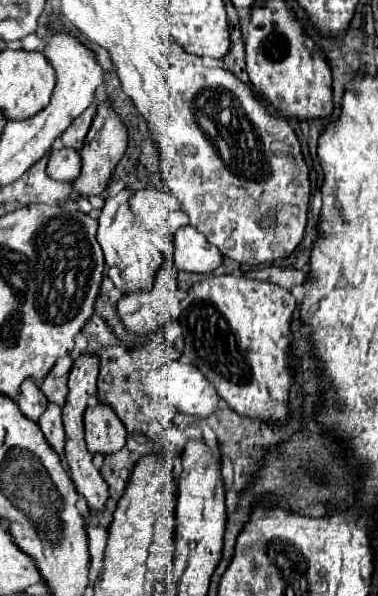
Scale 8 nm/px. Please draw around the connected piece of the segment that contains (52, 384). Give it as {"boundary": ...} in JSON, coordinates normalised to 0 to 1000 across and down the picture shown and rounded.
{"boundary":[[[127,626],[106,646],[106,653],[116,656],[116,663],[127,666],[127,673],[148,676],[148,680],[169,680],[175,673],[175,663],[180,663],[180,649],[175,649],[175,636],[180,629],[164,629],[164,633],[148,633],[143,626]]]}

